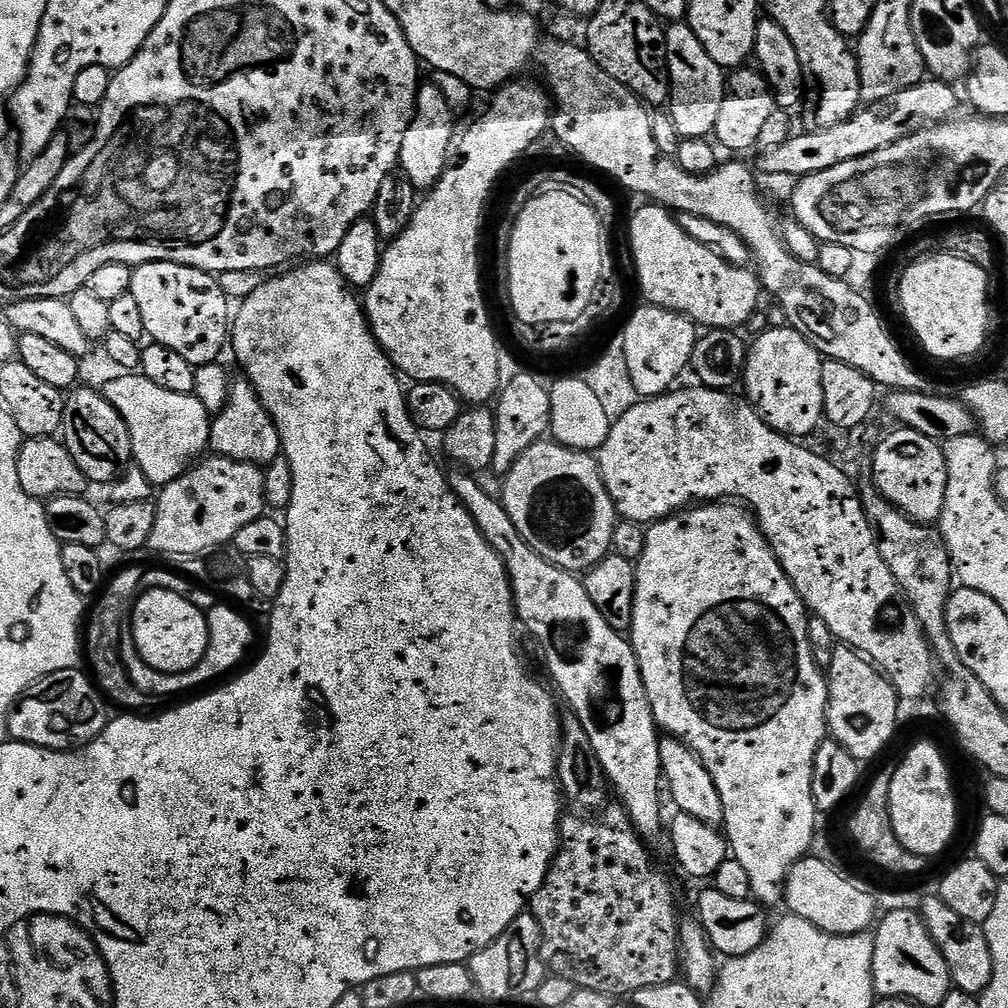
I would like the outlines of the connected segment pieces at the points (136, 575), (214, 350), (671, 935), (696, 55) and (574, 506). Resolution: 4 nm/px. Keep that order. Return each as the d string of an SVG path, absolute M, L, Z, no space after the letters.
M124 568L113 580L111 577L95 601L96 609L93 612L91 609L86 620L86 660L92 663L90 672L94 683L115 707L116 704L120 707L120 710L144 710L144 707L150 704L150 697L138 690L138 686L134 686L123 660L120 659L120 643L130 624L132 606L142 591L141 575L141 569Z
M150 262L132 268L132 290L146 322L149 341L170 346L186 362L215 364L230 340L230 299L223 293L217 277L174 262Z
M565 815L560 822L560 838L562 847L552 859L550 870L542 882L542 886L532 896L530 901L530 915L538 922L542 934L542 946L540 956L544 960L544 967L551 975L570 978L570 982L576 984L577 989L598 991L611 998L631 997L638 990L646 990L650 986L673 983L681 975L682 961L680 959L680 925L682 915L676 909L676 888L672 880L652 861L648 853L649 845L636 835L631 827L615 828L612 824L603 824L600 820L583 820L583 815Z
M672 22L664 34L664 62L666 79L670 85L670 99L666 111L678 134L683 138L711 137L716 131L720 98L726 91L726 76L720 65L706 54L706 46L698 42L698 34L686 22Z
M552 438L540 439L517 458L509 470L508 475L503 477L502 499L506 506L506 514L510 514L510 518L514 518L514 526L518 526L518 530L522 533L522 538L526 538L526 542L530 542L530 546L534 546L534 550L538 550L538 554L542 554L542 558L546 558L546 562L550 562L562 570L573 574L583 574L598 562L606 559L612 552L612 539L614 538L614 530L618 523L616 507L604 485L604 479L600 473L600 465L597 457L591 451L568 448L566 445L557 443Z

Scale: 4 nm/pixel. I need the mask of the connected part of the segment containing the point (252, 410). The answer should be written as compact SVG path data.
M246 378L233 379L228 404L222 411L215 413L211 425L208 448L217 456L267 466L282 454L278 426Z

